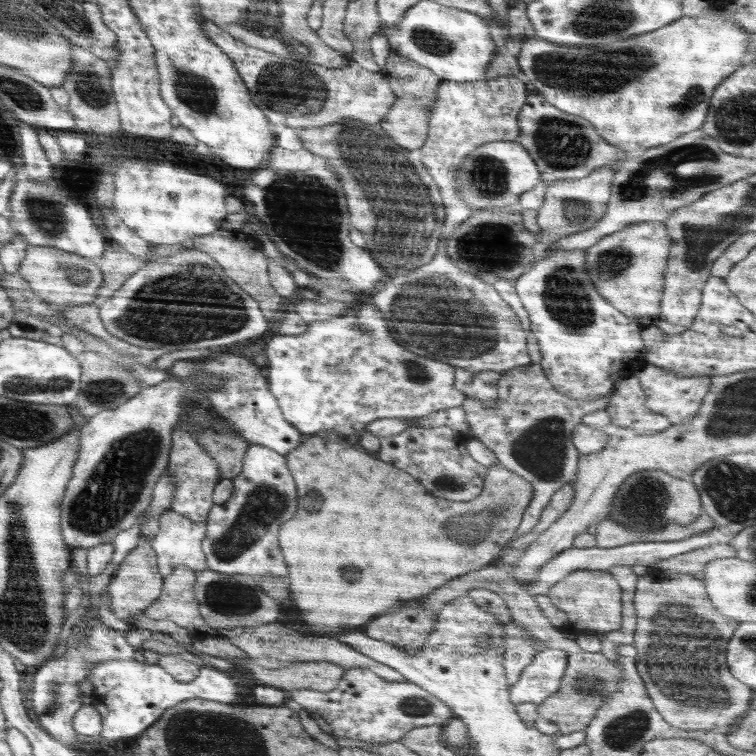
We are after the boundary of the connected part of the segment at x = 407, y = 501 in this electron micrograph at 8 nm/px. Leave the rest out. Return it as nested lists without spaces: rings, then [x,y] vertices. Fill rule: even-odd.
[[[303,440],[302,445],[297,446],[292,452],[285,455],[287,458],[288,468],[296,480],[298,486],[298,512],[290,522],[284,522],[284,526],[280,526],[280,548],[284,554],[284,560],[288,564],[288,582],[290,582],[290,590],[292,590],[292,600],[294,600],[294,608],[298,618],[304,622],[304,626],[308,628],[308,632],[312,634],[338,634],[344,630],[356,630],[356,628],[364,628],[364,626],[377,615],[393,610],[394,602],[398,600],[412,599],[420,600],[439,586],[447,584],[452,578],[456,578],[471,572],[476,572],[486,565],[492,564],[501,556],[503,549],[508,545],[508,542],[514,537],[521,520],[523,512],[528,510],[528,505],[533,497],[532,485],[518,476],[515,472],[504,468],[500,464],[495,464],[487,469],[487,475],[483,484],[482,492],[468,502],[452,501],[446,502],[442,498],[434,498],[432,494],[428,494],[424,490],[424,486],[420,484],[411,474],[406,474],[406,471],[396,468],[394,465],[382,462],[380,459],[372,458],[366,452],[358,452],[352,450],[352,446],[348,446],[346,442],[334,442],[334,446],[330,444],[330,450],[306,450],[306,440]],[[450,516],[458,516],[456,520],[460,522],[460,526],[456,526],[460,532],[468,534],[464,540],[456,540],[452,538],[452,534],[444,534],[444,522],[448,522]],[[348,566],[348,580],[342,576],[342,568]]]

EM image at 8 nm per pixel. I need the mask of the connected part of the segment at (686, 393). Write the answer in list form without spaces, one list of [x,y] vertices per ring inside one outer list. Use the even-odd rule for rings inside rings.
[[[650,363],[644,364],[634,376],[638,377],[641,389],[647,396],[645,407],[666,416],[672,426],[688,422],[699,411],[711,384],[709,377],[681,377],[667,373],[665,369]]]

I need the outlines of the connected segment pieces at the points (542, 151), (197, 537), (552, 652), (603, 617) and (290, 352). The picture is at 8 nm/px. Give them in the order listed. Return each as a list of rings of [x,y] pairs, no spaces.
[[[536,91],[529,92],[526,102],[517,116],[520,127],[520,138],[517,142],[530,153],[545,187],[552,186],[558,180],[585,178],[594,170],[629,156],[624,150],[604,142],[596,134],[596,128],[584,117],[576,117],[557,109],[548,104],[542,94]]]
[[[172,509],[159,516],[159,527],[151,540],[152,548],[157,556],[159,573],[166,578],[177,566],[184,565],[200,572],[207,569],[207,562],[202,552],[201,542],[206,534],[205,523],[194,522]]]
[[[546,649],[542,652],[537,652],[534,659],[530,661],[530,665],[524,669],[519,680],[509,688],[510,702],[514,706],[520,704],[534,704],[535,707],[540,706],[544,700],[548,700],[558,689],[562,678],[568,666],[568,655],[566,651],[559,649]]]
[[[574,570],[572,574],[568,574],[564,580],[556,583],[548,591],[549,599],[552,604],[564,610],[565,616],[568,616],[568,622],[580,630],[580,628],[588,628],[583,630],[586,633],[592,632],[612,632],[620,630],[620,588],[618,582],[612,574],[608,572],[600,572],[600,570]]]
[[[362,302],[362,306],[350,309],[346,314],[309,324],[306,332],[298,336],[278,334],[272,340],[265,338],[262,344],[268,360],[269,391],[276,397],[284,418],[304,436],[328,430],[350,438],[361,426],[381,418],[414,420],[430,412],[463,404],[465,394],[455,387],[456,368],[418,356],[399,345],[397,340],[388,336],[381,310],[370,302]]]

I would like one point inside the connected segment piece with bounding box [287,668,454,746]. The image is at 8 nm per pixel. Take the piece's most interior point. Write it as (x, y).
(363, 706)

